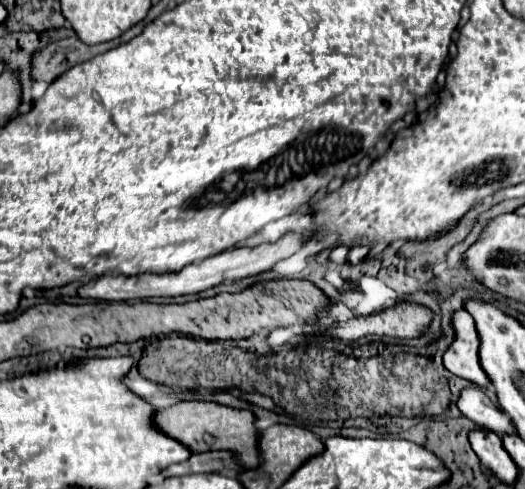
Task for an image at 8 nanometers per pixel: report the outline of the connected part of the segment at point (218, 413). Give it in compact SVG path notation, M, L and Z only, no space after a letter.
M181 401L167 409L155 411L153 423L167 437L185 445L191 453L205 451L231 451L237 463L243 469L259 467L259 449L257 449L257 429L253 425L255 417L251 411L239 411L217 403L199 403L199 401Z

